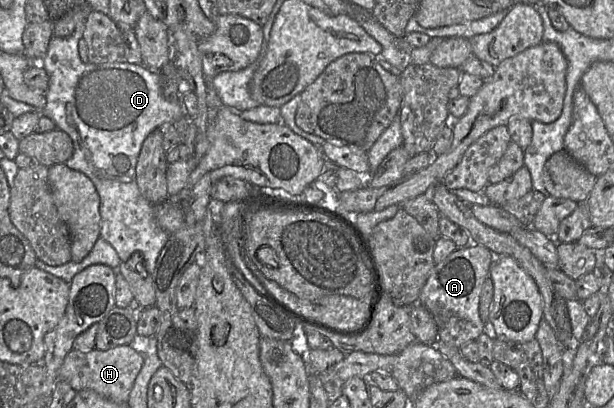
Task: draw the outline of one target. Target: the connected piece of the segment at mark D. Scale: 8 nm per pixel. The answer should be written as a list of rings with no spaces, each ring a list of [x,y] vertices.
[[[78,23],[73,34],[68,37],[52,35],[45,56],[38,62],[49,76],[49,86],[45,92],[46,105],[41,115],[50,118],[55,123],[56,129],[65,132],[71,138],[73,154],[64,164],[70,169],[84,173],[93,182],[100,198],[100,237],[82,261],[71,260],[60,266],[48,265],[38,258],[35,261],[35,267],[63,279],[68,284],[77,273],[90,265],[103,264],[117,270],[122,262],[128,261],[135,253],[141,255],[142,266],[148,274],[154,271],[169,234],[157,224],[154,206],[142,196],[138,188],[136,165],[147,136],[158,128],[173,125],[185,115],[182,98],[167,99],[163,95],[162,78],[157,71],[128,62],[83,63],[79,57],[78,43],[83,39],[85,23]]]

